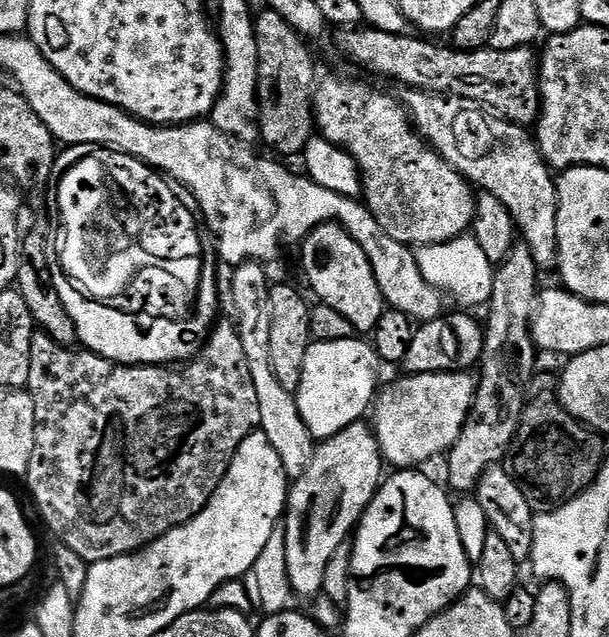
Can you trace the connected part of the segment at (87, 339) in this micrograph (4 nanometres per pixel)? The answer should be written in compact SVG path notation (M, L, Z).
M208 265L204 266L205 278L202 279L201 286L196 286L195 289L197 318L180 326L149 318L130 320L130 317L121 316L120 313L101 309L101 305L89 305L89 301L81 301L81 297L77 297L73 289L69 289L69 281L55 277L53 282L55 291L59 291L59 299L63 299L63 307L67 307L67 315L75 319L77 340L88 352L97 353L109 361L118 361L120 365L172 365L192 359L201 350L202 338L214 328L218 320L217 269Z

